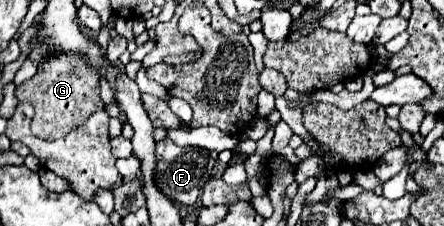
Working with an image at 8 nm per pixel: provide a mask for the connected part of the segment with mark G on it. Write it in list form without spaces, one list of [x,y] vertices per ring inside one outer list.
[[[56,53],[44,57],[32,79],[16,87],[18,101],[28,101],[34,107],[32,133],[40,139],[62,139],[72,129],[82,125],[92,113],[102,111],[104,103],[100,99],[98,73],[88,65],[82,53]]]

